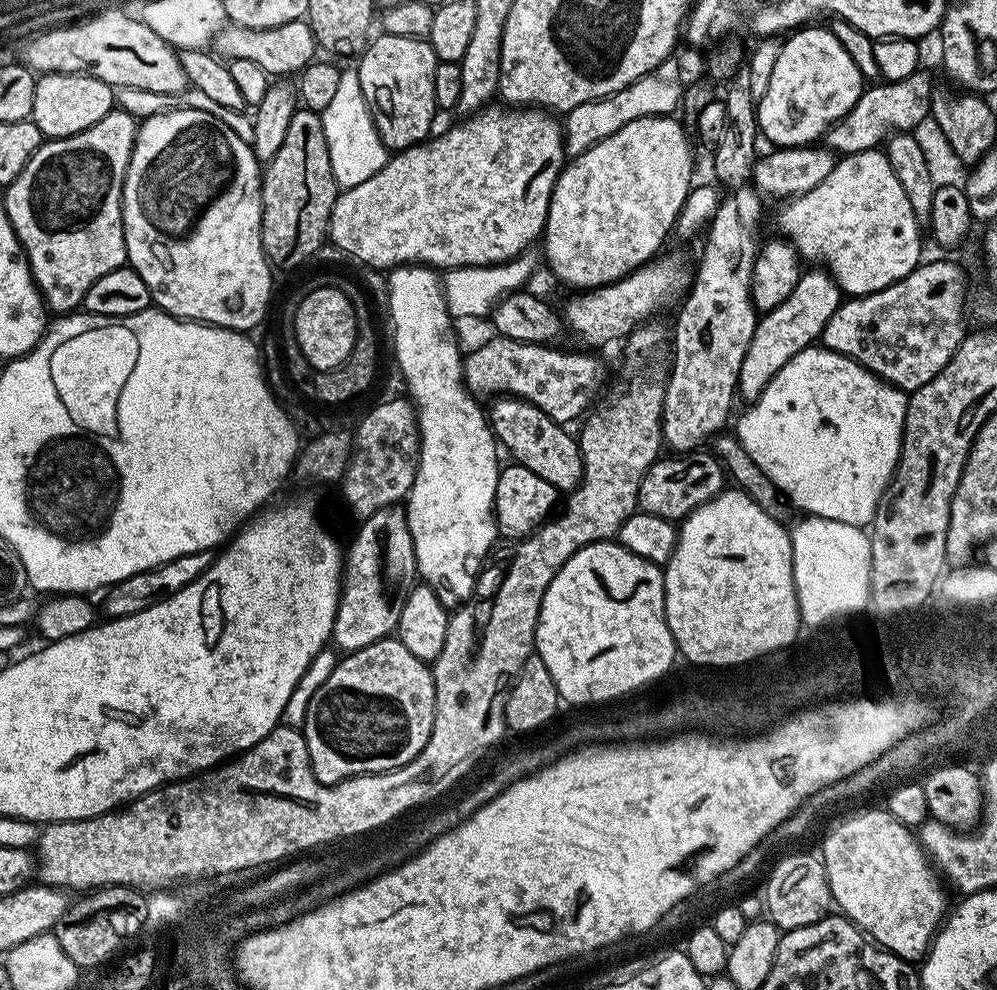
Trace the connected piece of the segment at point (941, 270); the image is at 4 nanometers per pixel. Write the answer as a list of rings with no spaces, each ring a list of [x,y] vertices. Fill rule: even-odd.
[[[932,260],[917,264],[915,270],[910,274],[906,274],[906,278],[902,278],[898,282],[894,282],[890,286],[886,286],[877,292],[871,292],[865,296],[854,296],[845,299],[838,310],[834,310],[834,314],[830,318],[830,322],[826,322],[824,327],[824,335],[822,337],[823,347],[828,348],[832,352],[837,352],[839,356],[848,356],[851,360],[856,360],[863,368],[869,368],[875,376],[896,388],[901,388],[906,394],[917,392],[922,386],[926,386],[926,382],[930,382],[930,378],[934,378],[934,374],[938,374],[942,370],[942,366],[946,366],[946,362],[950,362],[950,358],[954,354],[954,350],[958,350],[958,346],[964,341],[966,335],[966,327],[964,328],[964,295],[968,292],[968,280],[964,277],[964,272],[952,260]]]

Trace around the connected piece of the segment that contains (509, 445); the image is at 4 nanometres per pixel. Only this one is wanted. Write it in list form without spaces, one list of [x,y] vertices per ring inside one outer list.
[[[503,395],[490,408],[490,427],[492,435],[517,464],[524,464],[526,470],[534,470],[538,478],[546,478],[557,493],[573,492],[580,484],[584,473],[584,456],[580,453],[577,437],[568,433],[569,429],[556,424],[538,406],[528,400],[519,400],[517,396]]]

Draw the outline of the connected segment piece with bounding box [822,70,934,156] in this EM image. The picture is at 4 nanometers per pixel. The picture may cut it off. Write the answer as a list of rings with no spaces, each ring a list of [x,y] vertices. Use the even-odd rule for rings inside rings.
[[[917,70],[910,78],[873,83],[865,87],[849,112],[828,128],[823,143],[840,156],[879,149],[893,133],[911,133],[929,119],[933,91],[932,80],[924,70]]]

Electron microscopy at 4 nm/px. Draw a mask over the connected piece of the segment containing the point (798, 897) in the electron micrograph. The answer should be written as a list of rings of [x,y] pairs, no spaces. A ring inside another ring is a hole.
[[[788,856],[776,864],[768,880],[766,916],[777,928],[789,932],[802,926],[810,926],[833,911],[834,901],[830,882],[826,878],[824,861],[816,856]]]

